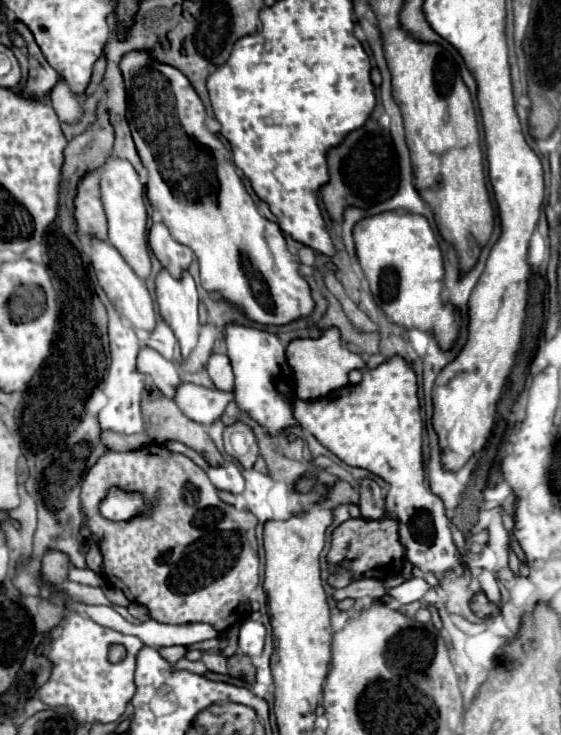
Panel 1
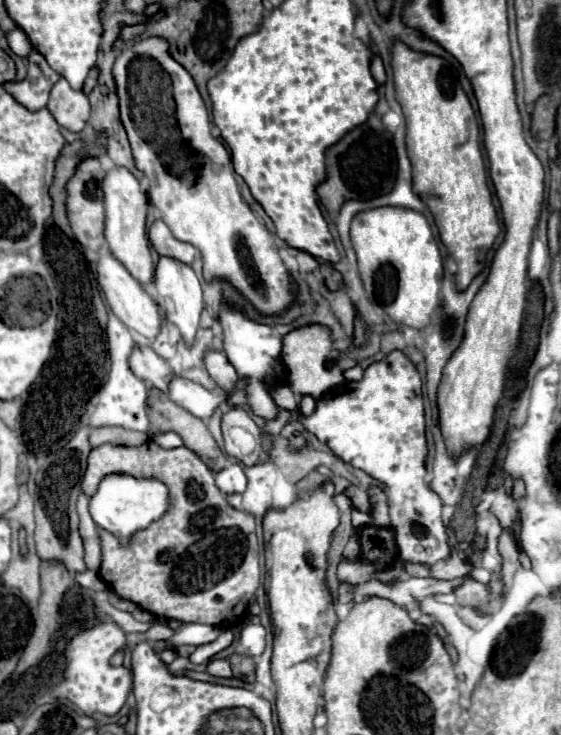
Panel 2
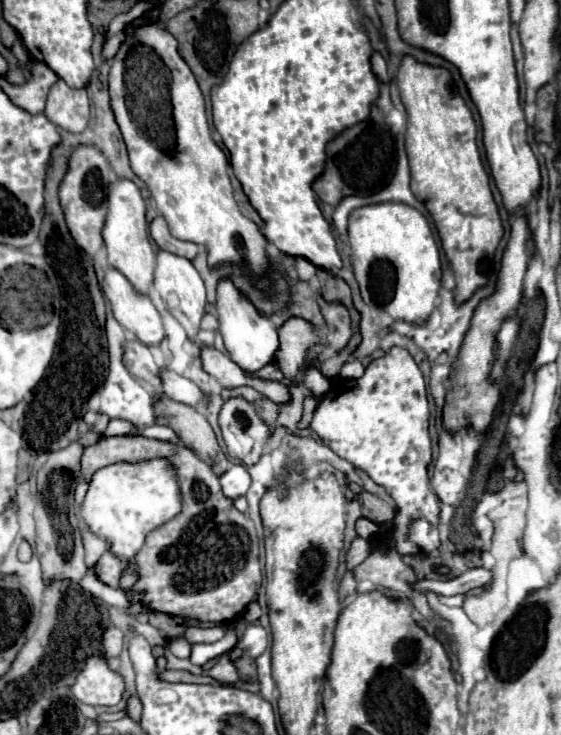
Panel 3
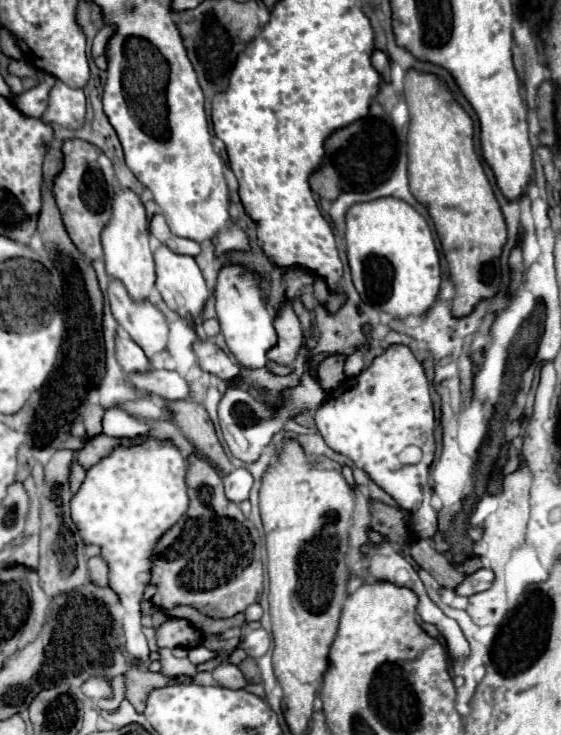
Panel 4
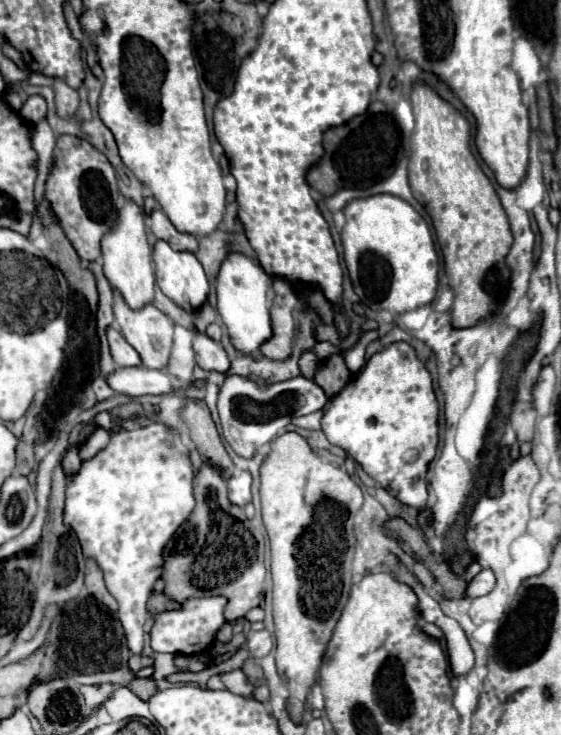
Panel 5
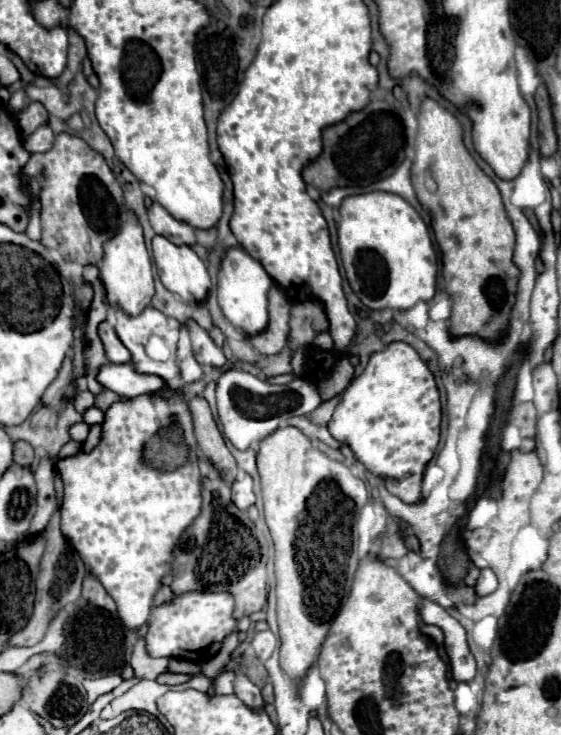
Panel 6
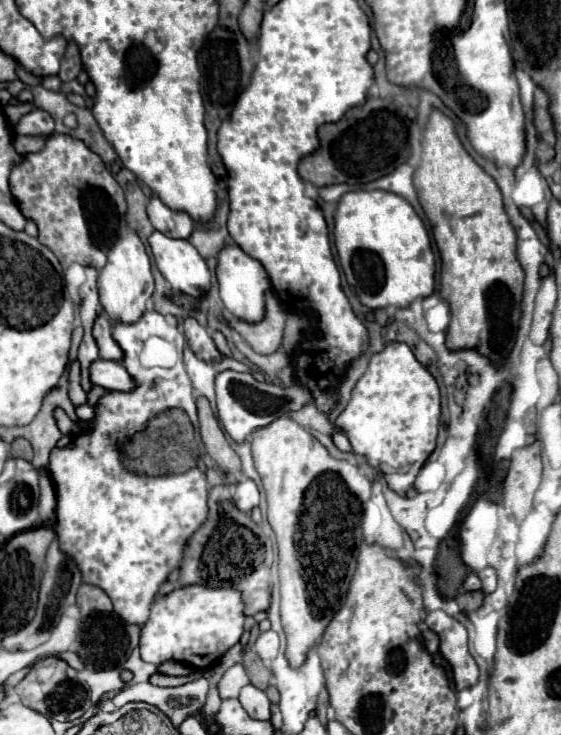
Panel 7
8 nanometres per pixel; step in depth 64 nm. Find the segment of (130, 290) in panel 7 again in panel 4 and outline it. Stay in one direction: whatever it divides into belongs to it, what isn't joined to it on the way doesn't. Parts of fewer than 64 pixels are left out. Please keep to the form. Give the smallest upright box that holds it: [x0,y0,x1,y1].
[102,188,154,300]

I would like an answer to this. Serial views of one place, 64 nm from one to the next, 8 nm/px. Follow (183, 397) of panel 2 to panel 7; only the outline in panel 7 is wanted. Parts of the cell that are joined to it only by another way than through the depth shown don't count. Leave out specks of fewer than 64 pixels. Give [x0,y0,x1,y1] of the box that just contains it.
[90,360,136,392]

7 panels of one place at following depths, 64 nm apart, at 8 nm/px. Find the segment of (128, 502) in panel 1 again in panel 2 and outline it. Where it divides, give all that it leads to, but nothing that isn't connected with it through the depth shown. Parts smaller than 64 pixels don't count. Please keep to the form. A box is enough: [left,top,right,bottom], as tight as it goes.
[90,476,168,542]

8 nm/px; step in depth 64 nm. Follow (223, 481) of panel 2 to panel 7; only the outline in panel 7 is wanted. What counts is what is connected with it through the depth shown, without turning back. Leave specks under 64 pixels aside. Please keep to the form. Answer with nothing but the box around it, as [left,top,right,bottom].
[234,476,260,512]

